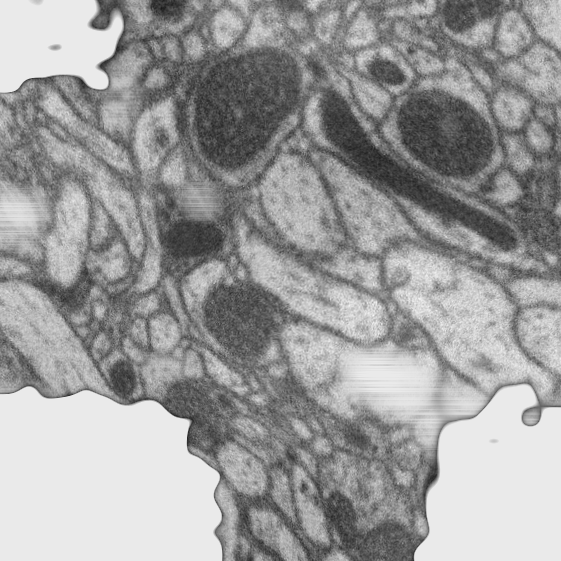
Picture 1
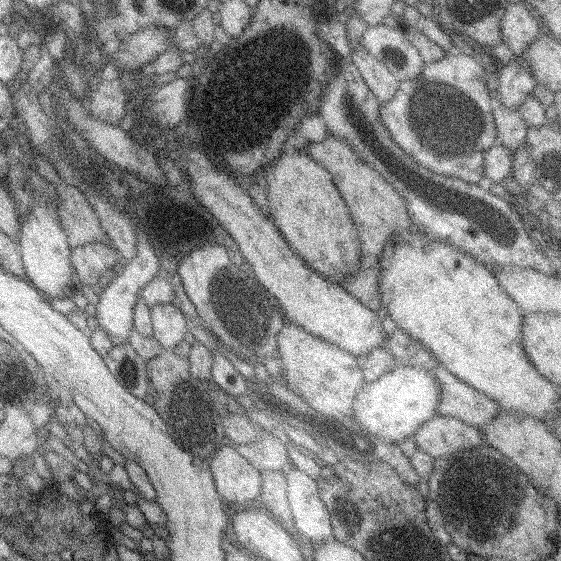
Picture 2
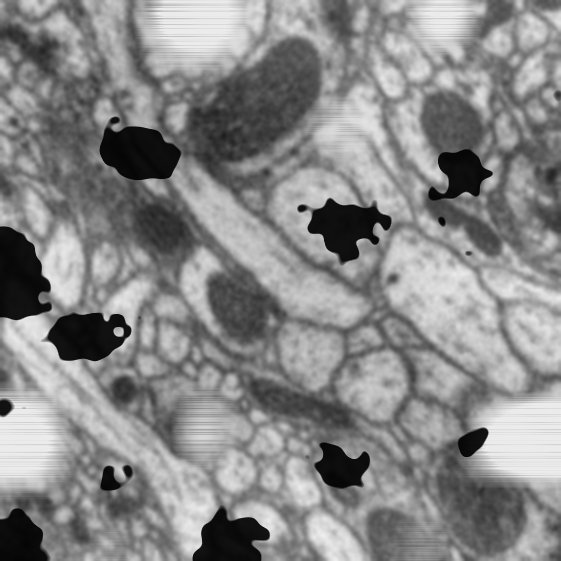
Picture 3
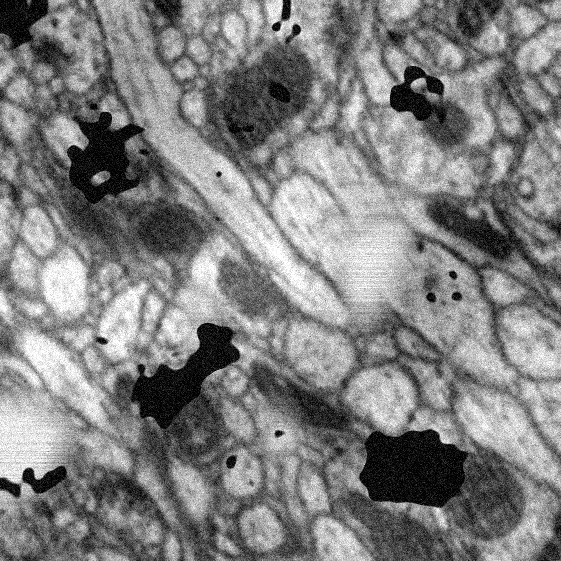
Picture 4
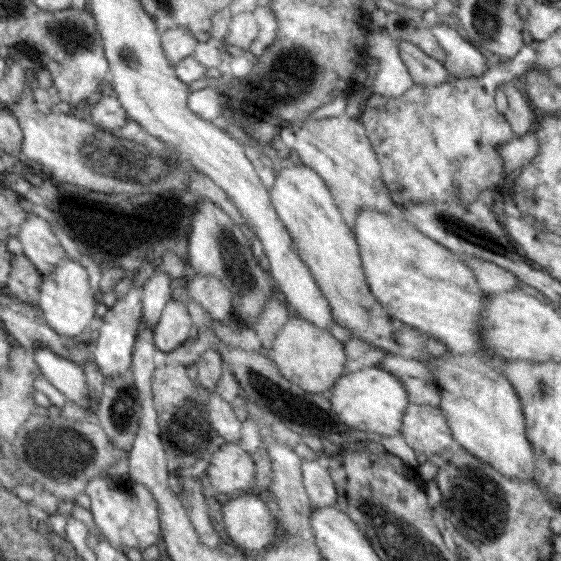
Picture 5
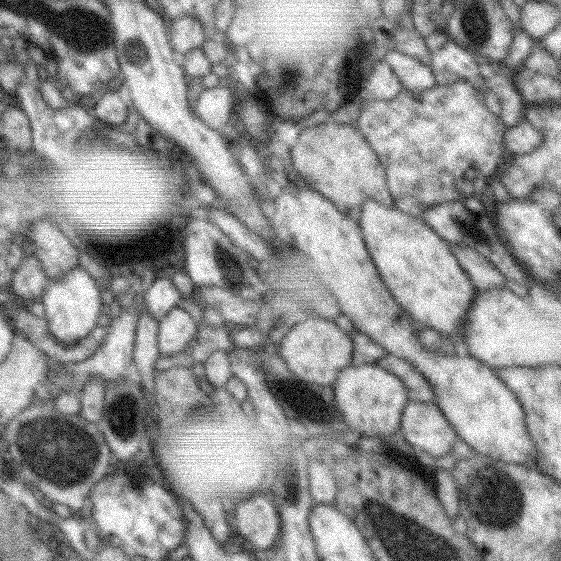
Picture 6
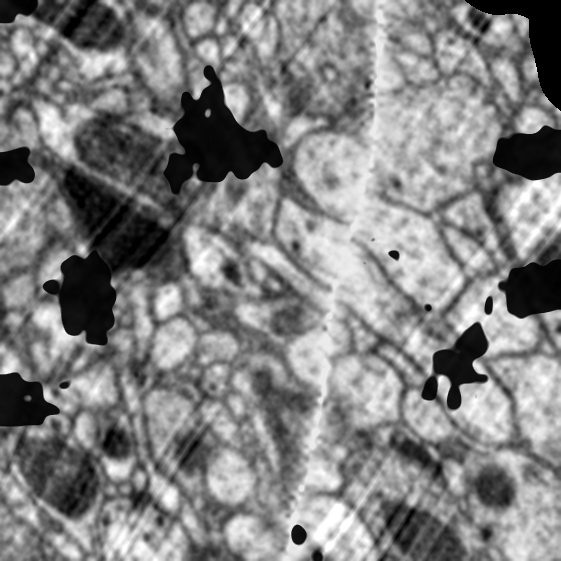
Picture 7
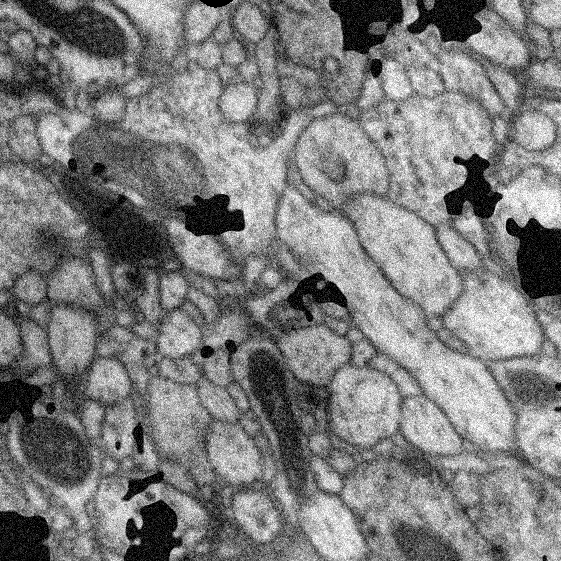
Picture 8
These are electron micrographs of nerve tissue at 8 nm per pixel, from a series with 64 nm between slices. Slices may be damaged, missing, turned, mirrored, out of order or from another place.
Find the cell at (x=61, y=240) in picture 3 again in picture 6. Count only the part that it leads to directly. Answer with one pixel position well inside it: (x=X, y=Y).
(x=73, y=304)

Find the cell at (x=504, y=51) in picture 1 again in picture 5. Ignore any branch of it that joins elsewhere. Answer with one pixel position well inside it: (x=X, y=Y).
(x=543, y=20)

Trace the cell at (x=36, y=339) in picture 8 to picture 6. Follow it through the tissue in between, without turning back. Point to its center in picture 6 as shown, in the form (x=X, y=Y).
(x=14, y=383)

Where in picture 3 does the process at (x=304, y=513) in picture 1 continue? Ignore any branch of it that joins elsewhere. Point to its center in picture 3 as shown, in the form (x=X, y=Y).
(x=302, y=492)

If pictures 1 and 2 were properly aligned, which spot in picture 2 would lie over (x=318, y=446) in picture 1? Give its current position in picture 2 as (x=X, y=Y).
(x=315, y=450)

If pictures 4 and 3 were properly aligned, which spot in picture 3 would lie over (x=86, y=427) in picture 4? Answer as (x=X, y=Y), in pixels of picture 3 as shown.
(x=83, y=429)

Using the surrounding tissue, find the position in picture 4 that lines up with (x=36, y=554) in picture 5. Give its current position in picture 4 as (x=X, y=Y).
(x=33, y=553)

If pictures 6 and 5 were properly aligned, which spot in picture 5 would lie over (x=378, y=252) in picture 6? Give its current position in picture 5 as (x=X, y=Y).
(x=368, y=253)

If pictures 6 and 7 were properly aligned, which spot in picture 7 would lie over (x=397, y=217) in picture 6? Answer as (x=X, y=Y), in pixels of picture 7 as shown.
(x=394, y=210)

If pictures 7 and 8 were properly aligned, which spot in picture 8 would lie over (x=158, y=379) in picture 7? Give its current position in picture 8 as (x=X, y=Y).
(x=166, y=365)

